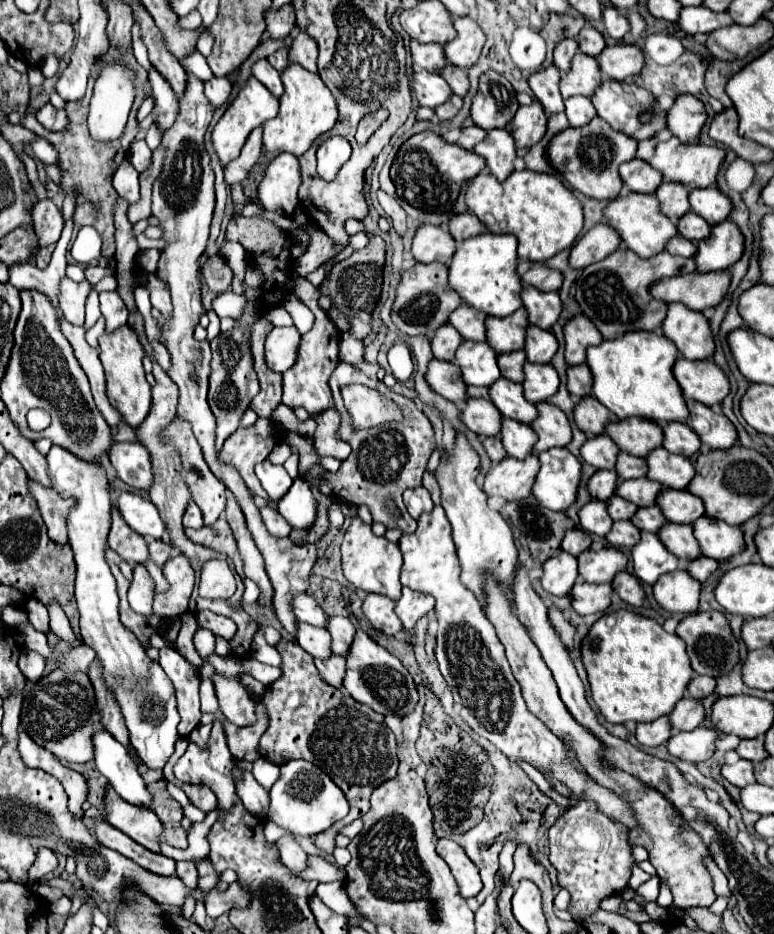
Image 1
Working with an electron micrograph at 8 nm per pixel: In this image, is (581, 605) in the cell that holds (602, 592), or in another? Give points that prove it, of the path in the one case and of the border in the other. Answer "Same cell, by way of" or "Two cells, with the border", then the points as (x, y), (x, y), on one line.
Same cell, by way of (587, 600)

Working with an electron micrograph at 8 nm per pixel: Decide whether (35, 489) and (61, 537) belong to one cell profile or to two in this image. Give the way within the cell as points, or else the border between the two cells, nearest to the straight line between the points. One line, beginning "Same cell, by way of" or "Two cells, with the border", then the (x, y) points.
Same cell, by way of (56, 513)

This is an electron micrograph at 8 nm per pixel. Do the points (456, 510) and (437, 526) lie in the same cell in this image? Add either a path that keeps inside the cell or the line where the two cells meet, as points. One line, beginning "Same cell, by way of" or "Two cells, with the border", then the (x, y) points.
Two cells, with the border (439, 503), (443, 506), (452, 527), (453, 541), (455, 542), (457, 555), (462, 567), (461, 581), (477, 596)

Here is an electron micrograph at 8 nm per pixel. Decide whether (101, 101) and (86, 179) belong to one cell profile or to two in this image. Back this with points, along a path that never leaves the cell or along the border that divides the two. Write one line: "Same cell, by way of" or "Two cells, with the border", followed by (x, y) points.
Two cells, with the border (91, 97), (87, 123), (92, 139), (104, 142), (115, 140), (123, 134), (123, 131), (125, 130), (128, 121)

